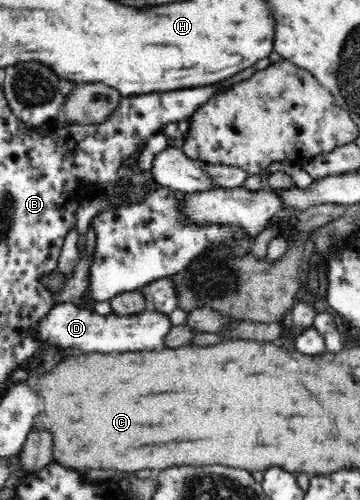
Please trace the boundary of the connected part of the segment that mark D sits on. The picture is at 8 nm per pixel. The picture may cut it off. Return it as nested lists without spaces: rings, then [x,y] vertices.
[[[64,302],[53,306],[48,315],[41,318],[32,331],[37,339],[58,345],[62,349],[80,349],[85,353],[118,354],[163,350],[166,335],[172,326],[168,314],[154,309],[145,309],[143,312],[134,315],[118,316],[110,313],[105,316],[95,311],[91,312],[88,308]]]

